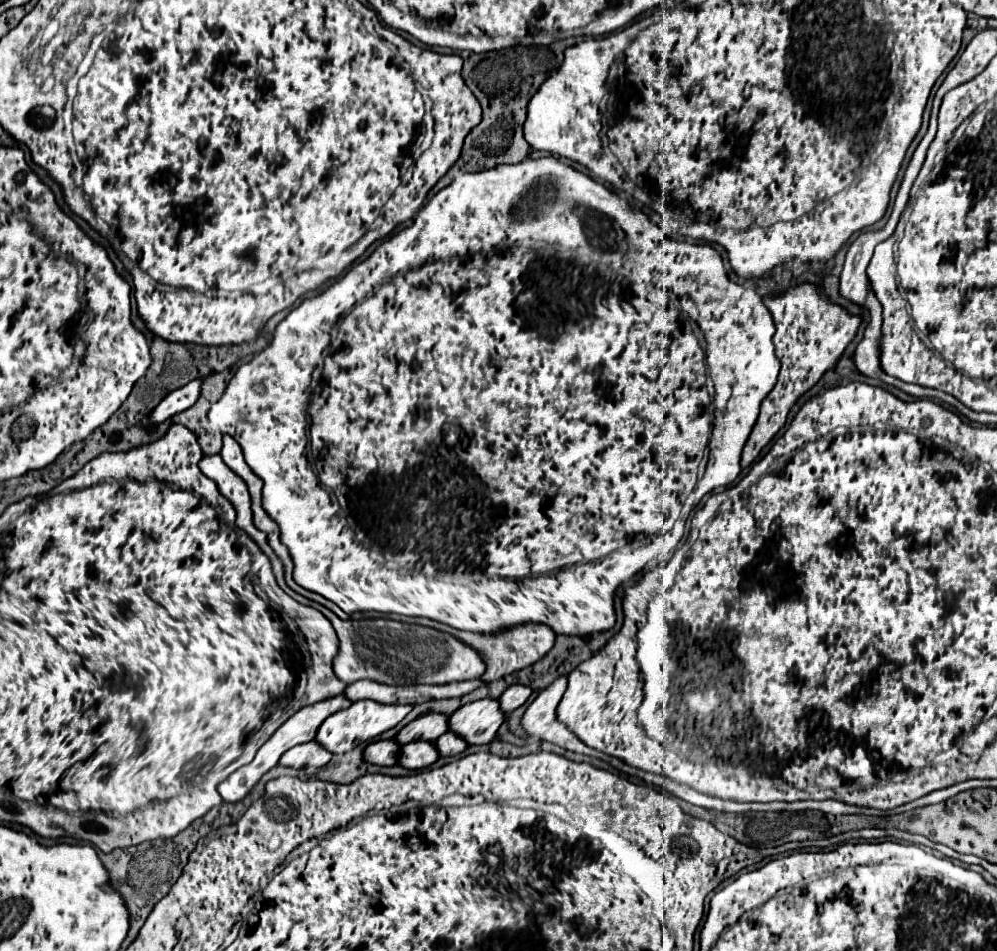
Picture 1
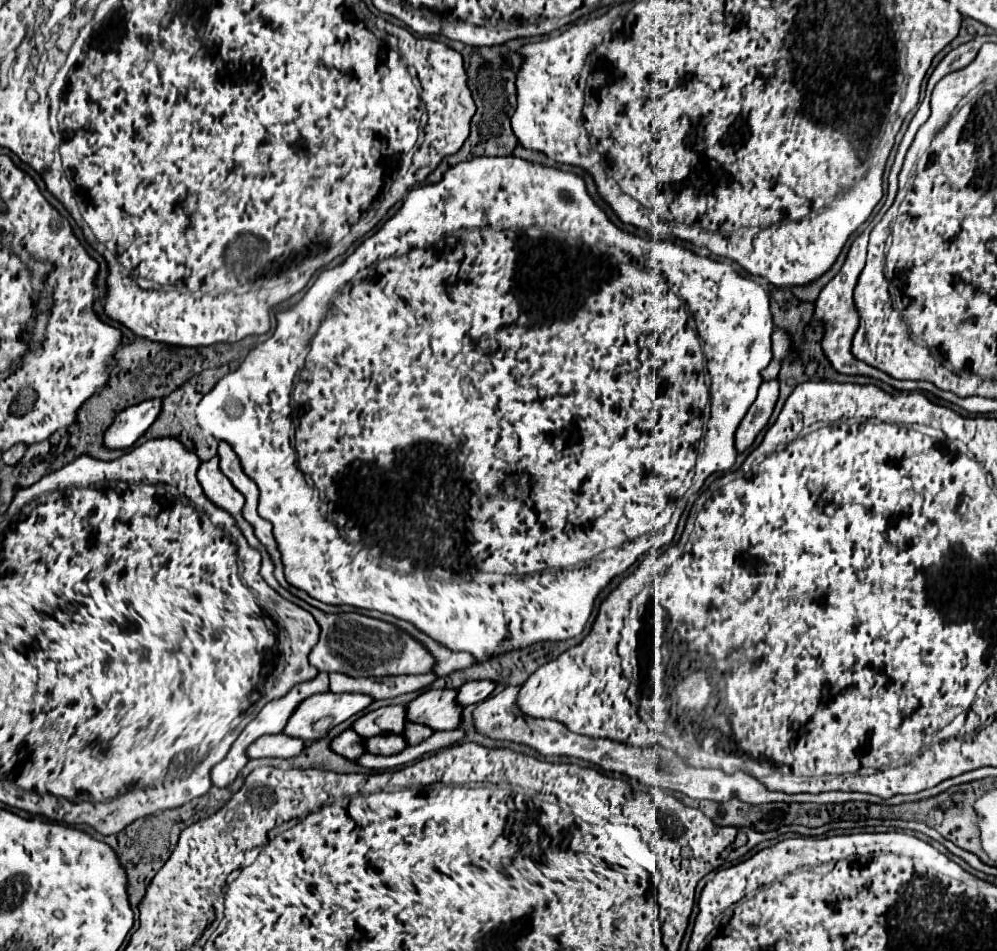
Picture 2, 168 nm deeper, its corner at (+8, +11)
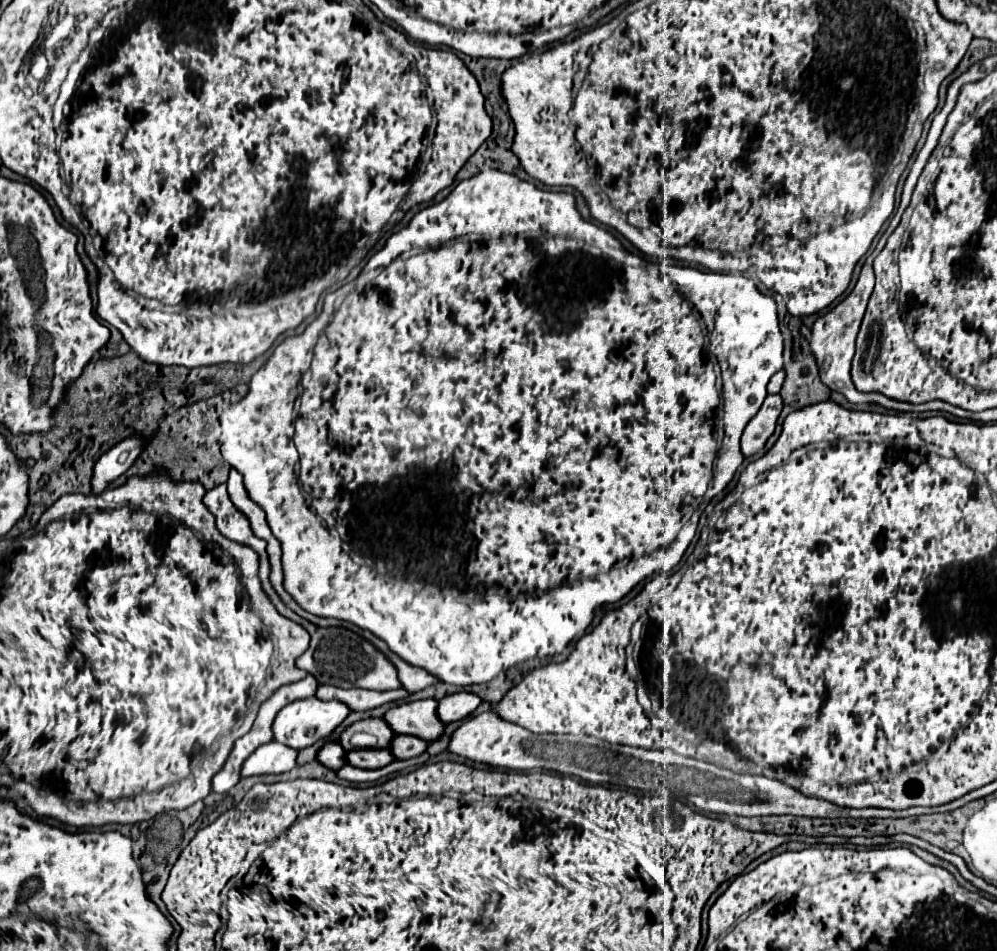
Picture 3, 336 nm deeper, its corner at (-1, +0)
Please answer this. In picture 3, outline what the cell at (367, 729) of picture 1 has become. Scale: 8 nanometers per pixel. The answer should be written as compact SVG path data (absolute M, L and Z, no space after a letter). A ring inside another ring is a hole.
M318 698L298 700L298 702L282 708L282 712L276 716L276 720L274 720L274 740L280 742L280 744L286 744L290 748L298 746L296 750L300 750L300 746L312 746L316 740L330 736L348 718L350 712L352 710L342 702L324 702L324 700L318 700ZM310 730L316 730L316 734L312 736Z

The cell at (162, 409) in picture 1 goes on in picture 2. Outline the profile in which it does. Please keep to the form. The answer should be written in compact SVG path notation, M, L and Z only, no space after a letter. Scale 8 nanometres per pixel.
M149 399L129 409L123 409L117 415L117 421L113 421L113 425L107 429L105 445L109 445L109 449L131 447L157 419L159 409L161 409L161 399Z

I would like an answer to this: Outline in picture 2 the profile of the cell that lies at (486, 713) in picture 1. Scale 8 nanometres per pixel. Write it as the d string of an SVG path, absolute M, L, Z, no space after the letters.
M429 689L421 693L405 705L407 721L427 725L435 731L457 729L461 707L455 703L455 695L453 689Z

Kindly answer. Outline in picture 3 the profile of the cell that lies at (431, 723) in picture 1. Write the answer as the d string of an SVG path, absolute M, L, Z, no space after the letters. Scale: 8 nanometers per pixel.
M366 718L366 720L360 720L356 724L352 724L340 738L340 744L346 748L346 750L352 750L354 746L350 744L350 738L356 734L356 732L368 732L368 734L374 734L378 738L378 748L390 748L392 740L394 740L394 732L390 728L390 724L384 720L384 718Z

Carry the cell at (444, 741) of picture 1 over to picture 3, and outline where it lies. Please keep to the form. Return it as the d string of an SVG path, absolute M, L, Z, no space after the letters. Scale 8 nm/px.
M398 734L398 736L394 736L394 744L390 746L390 752L394 752L394 756L398 760L408 760L408 758L416 758L416 756L424 754L426 748L428 748L428 742L422 738Z

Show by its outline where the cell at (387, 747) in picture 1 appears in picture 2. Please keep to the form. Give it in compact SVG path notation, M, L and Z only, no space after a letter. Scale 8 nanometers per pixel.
M347 729L343 731L341 735L337 735L331 743L329 743L331 751L349 759L349 761L355 761L359 755L365 753L363 749L363 739L353 731L353 729Z

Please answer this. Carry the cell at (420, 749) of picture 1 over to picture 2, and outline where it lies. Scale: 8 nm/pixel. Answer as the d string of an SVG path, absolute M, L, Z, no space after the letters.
M377 735L365 739L365 751L373 755L395 755L407 747L401 735Z

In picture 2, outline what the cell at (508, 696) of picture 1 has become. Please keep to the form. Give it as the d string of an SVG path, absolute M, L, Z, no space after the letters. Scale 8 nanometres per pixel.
M469 681L457 689L457 705L473 705L481 703L495 689L493 681Z

